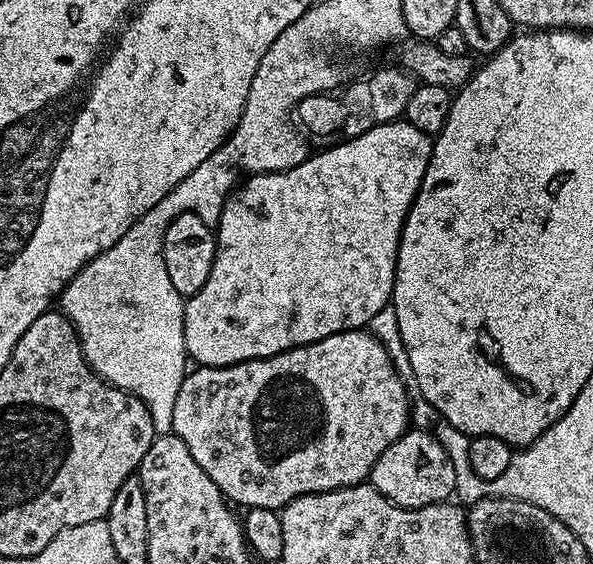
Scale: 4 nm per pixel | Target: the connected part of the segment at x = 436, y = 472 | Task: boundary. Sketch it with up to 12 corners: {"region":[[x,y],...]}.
{"region":[[408,429],[369,482],[398,507],[447,502],[456,473],[440,441]]}

